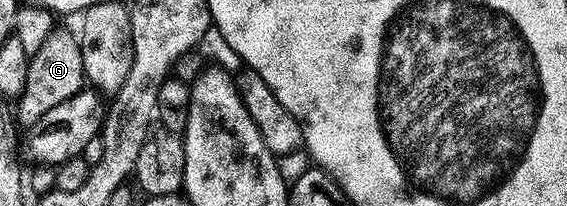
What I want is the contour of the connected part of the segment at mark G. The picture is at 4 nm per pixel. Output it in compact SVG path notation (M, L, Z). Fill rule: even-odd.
M54 30L47 38L47 42L43 42L43 46L32 56L29 61L25 85L21 88L20 96L16 97L17 120L26 130L32 129L37 125L43 118L43 114L47 114L47 110L55 110L55 106L59 106L59 102L67 102L67 98L71 98L76 92L82 91L86 87L83 54L81 53L78 37L76 35L65 37L60 32L59 30Z

